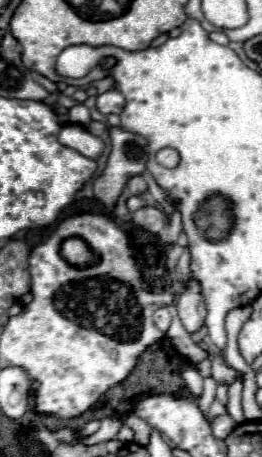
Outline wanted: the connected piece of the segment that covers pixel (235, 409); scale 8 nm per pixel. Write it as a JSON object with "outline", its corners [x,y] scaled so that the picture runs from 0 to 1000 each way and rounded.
{"outline":[[[912,827],[897,836],[882,836],[874,853],[866,853],[866,902],[905,928],[935,923],[927,893],[920,893],[920,853],[927,853],[927,840]]]}

